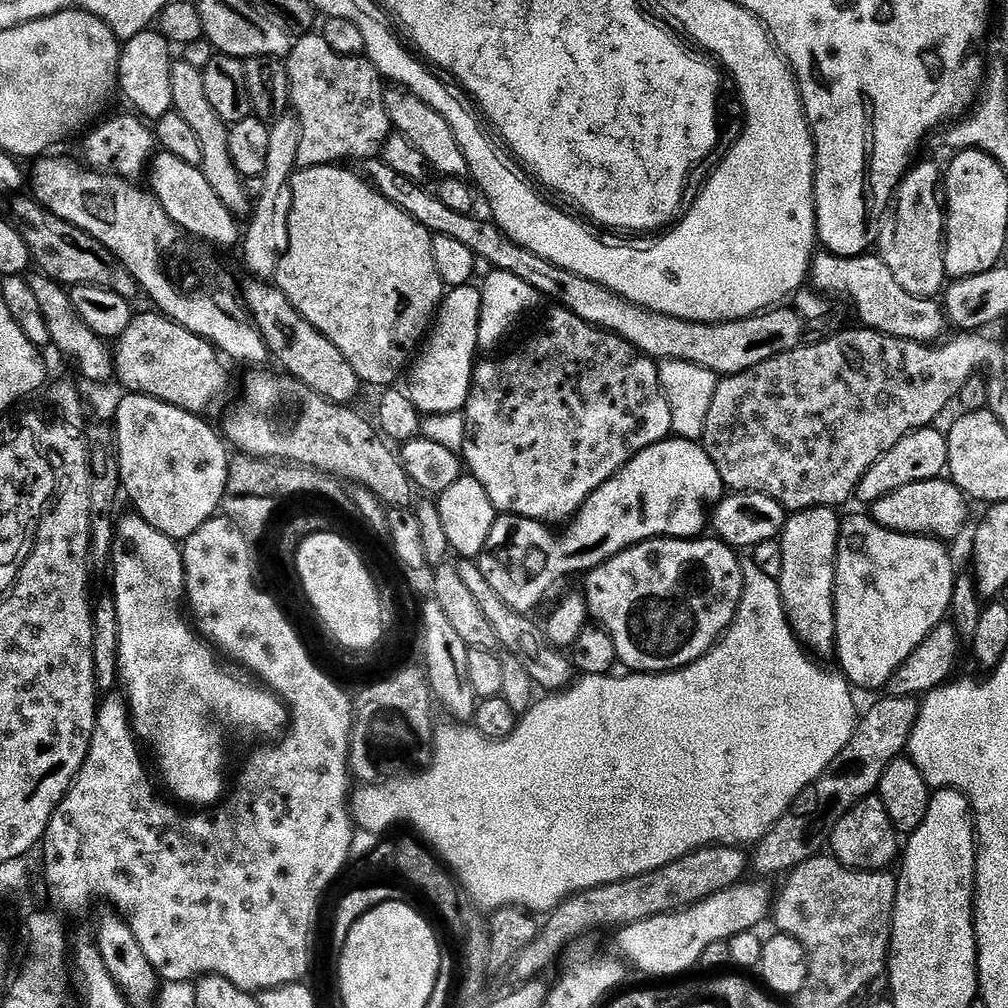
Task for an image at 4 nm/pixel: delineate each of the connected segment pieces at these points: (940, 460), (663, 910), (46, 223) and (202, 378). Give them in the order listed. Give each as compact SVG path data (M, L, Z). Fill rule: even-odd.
M936 426L920 428L884 452L882 458L878 458L878 462L866 470L862 482L856 488L855 499L861 500L865 506L871 506L902 486L941 479L948 466L948 437L938 429Z
M709 846L697 848L687 856L678 858L666 866L641 876L632 876L616 884L603 884L600 888L590 888L568 897L547 913L545 922L536 933L536 939L530 942L512 961L511 971L516 971L520 982L535 981L539 972L548 967L552 959L564 948L567 940L576 940L595 928L612 928L637 924L639 920L649 920L651 916L666 916L689 908L715 892L725 892L735 887L748 870L748 858L745 852L736 846Z
M17 195L11 204L11 219L20 229L20 236L26 242L28 252L32 256L32 264L40 267L37 269L43 275L72 290L91 286L110 288L113 292L127 298L137 295L138 289L132 275L120 265L120 261L113 252L106 250L106 246L102 246L102 242L78 230L78 226L70 222L62 222L62 218L50 214L50 210L43 208L41 204L32 199L31 195Z
M155 310L144 312L141 316L140 313L133 315L130 326L126 326L126 330L114 344L114 376L117 381L120 379L122 387L128 388L124 390L132 394L153 396L155 400L197 414L204 414L204 411L227 390L228 376L224 373L223 363L225 364L225 361L218 355L217 349L207 340L178 326L173 320L161 316Z

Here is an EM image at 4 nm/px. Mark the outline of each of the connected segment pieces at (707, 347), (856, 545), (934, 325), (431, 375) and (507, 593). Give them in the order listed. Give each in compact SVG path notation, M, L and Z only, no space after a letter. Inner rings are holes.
M383 159L355 161L354 171L373 190L382 194L382 198L394 202L394 206L410 214L410 218L417 220L427 232L449 236L460 242L473 253L477 261L485 260L492 264L488 266L493 269L514 274L514 278L522 278L522 282L526 282L541 297L549 296L556 300L552 302L568 309L586 323L621 336L657 362L681 360L717 374L733 376L784 352L783 348L768 342L772 330L776 328L776 316L772 310L722 324L695 324L661 312L652 312L649 308L639 308L609 288L603 288L598 282L590 282L578 274L567 272L565 268L554 266L546 258L538 258L538 254L518 246L491 219L479 220L479 215L457 214L448 206L442 206L442 202L429 189L427 192L417 181L394 174L394 170L390 170Z
M871 515L848 516L839 521L840 533L836 548L836 642L834 656L840 659L839 671L857 689L883 689L894 670L910 658L910 654L934 630L945 623L952 606L952 591L958 575L952 569L953 557L939 539L907 532L891 532L872 519Z
M831 254L817 255L810 269L811 279L816 279L815 287L828 292L837 292L840 296L849 296L856 303L856 312L860 315L861 325L869 329L885 332L887 336L897 336L903 340L936 342L945 335L945 309L935 299L924 299L907 293L898 286L897 279L876 254L837 258Z
M471 283L453 287L440 301L440 311L436 313L436 319L411 365L412 381L406 385L406 391L421 414L441 416L447 412L460 412L468 400L468 391L472 385L472 370L478 360L476 352L478 353L478 322L480 321L480 288L472 287Z
M627 464L624 466L628 469L628 472L621 468L620 470L622 473L624 473L624 476L620 475L619 472L617 472L615 476L611 476L609 480L602 485L601 488L598 489L588 501L586 501L586 503L584 503L579 512L576 513L574 519L571 521L570 526L568 526L572 528L565 527L563 529L565 532L562 533L561 536L555 536L555 534L552 533L555 531L553 531L549 525L541 524L539 520L528 520L524 516L509 516L507 514L497 515L494 526L490 530L490 538L486 538L486 546L484 547L484 551L481 552L478 557L478 565L482 574L485 576L486 581L488 581L490 586L493 587L495 594L498 594L498 598L500 598L502 602L506 604L506 606L519 613L531 613L531 608L538 607L540 604L540 599L542 599L543 596L546 595L547 592L550 591L551 588L563 578L563 576L572 576L575 574L575 572L587 574L600 564L605 564L605 562L609 560L611 556L617 556L618 553L625 552L625 550L627 548L631 548L633 544L638 544L641 540L651 540L648 532L632 532L632 524L628 524L628 520L632 520L632 468L629 468Z

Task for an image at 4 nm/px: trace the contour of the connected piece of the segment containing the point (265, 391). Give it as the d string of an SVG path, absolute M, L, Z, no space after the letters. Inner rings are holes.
M268 370L249 371L252 373L244 380L244 400L248 403L248 408L234 409L229 414L224 428L222 427L227 443L233 449L236 447L237 453L257 460L275 460L315 468L317 472L339 478L341 481L349 480L352 484L360 484L356 486L361 489L374 493L377 501L384 506L408 506L413 503L414 485L404 467L400 465L397 453L393 449L391 452L387 448L389 445L383 439L376 440L377 429L371 423L368 425L355 412L355 407L330 402L322 398L322 394L310 390L310 386L292 379L287 374L271 376L270 373L264 371Z

